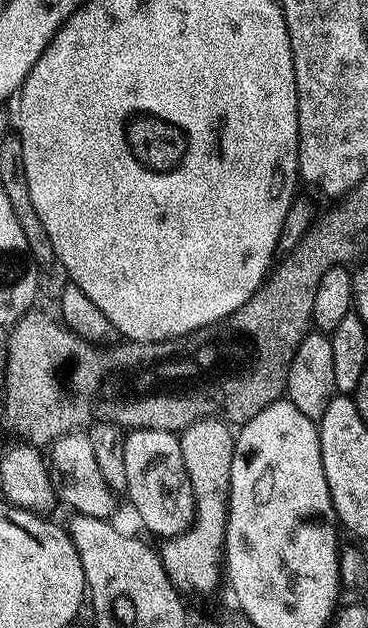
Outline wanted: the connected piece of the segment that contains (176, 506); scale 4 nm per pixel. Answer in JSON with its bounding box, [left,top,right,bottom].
[120,429,194,539]

